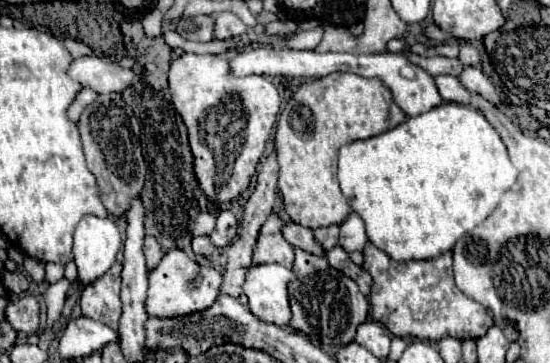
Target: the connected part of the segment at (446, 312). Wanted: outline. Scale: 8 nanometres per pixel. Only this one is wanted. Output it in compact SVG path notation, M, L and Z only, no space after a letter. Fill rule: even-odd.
M371 242L363 248L363 256L365 256L365 264L363 268L373 276L373 290L369 294L369 302L371 302L371 318L379 324L383 324L393 336L405 338L405 336L415 336L419 340L431 340L431 342L439 342L445 336L453 336L459 340L467 340L467 338L481 338L485 336L485 332L493 326L493 318L489 314L489 310L485 306L481 306L479 302L471 300L469 296L465 296L453 278L453 254L447 252L435 260L409 260L409 262L395 262L391 260L383 250L375 248Z

